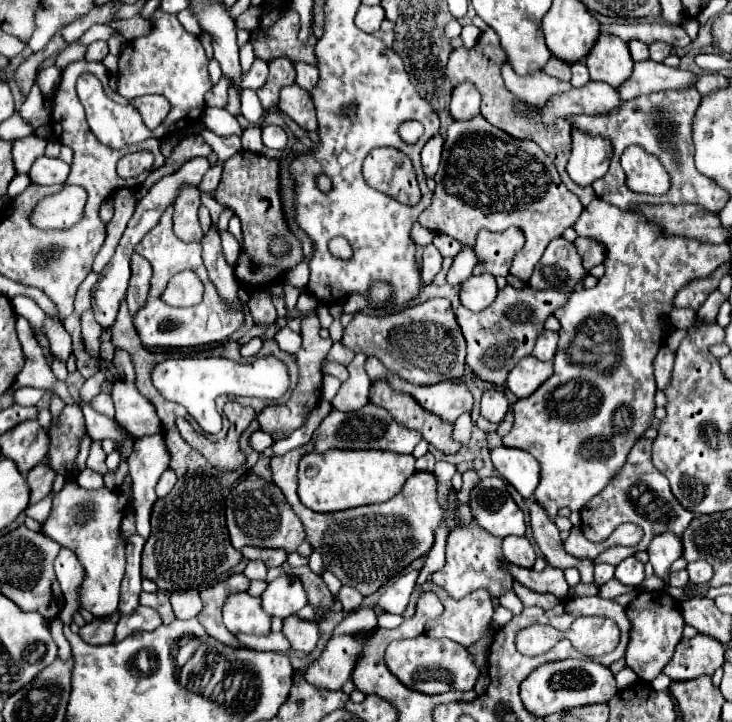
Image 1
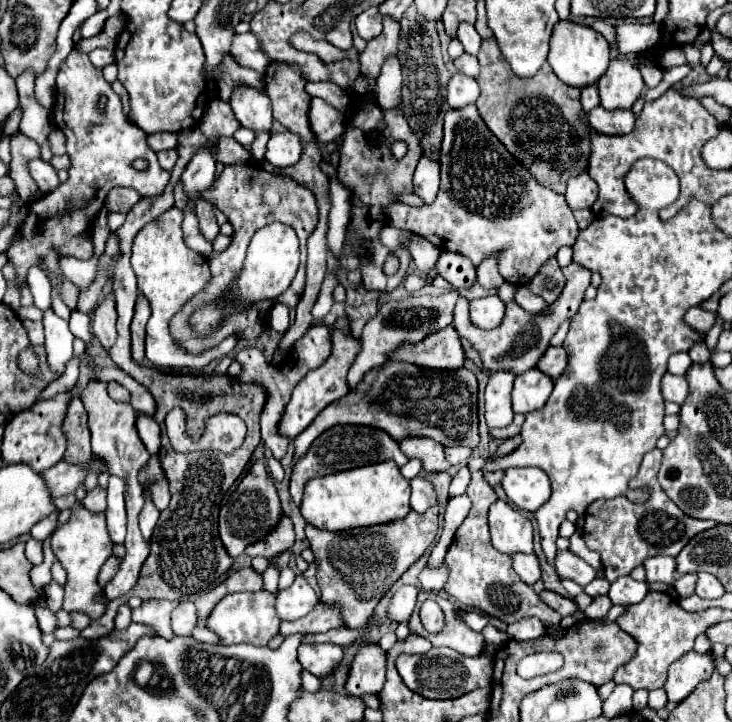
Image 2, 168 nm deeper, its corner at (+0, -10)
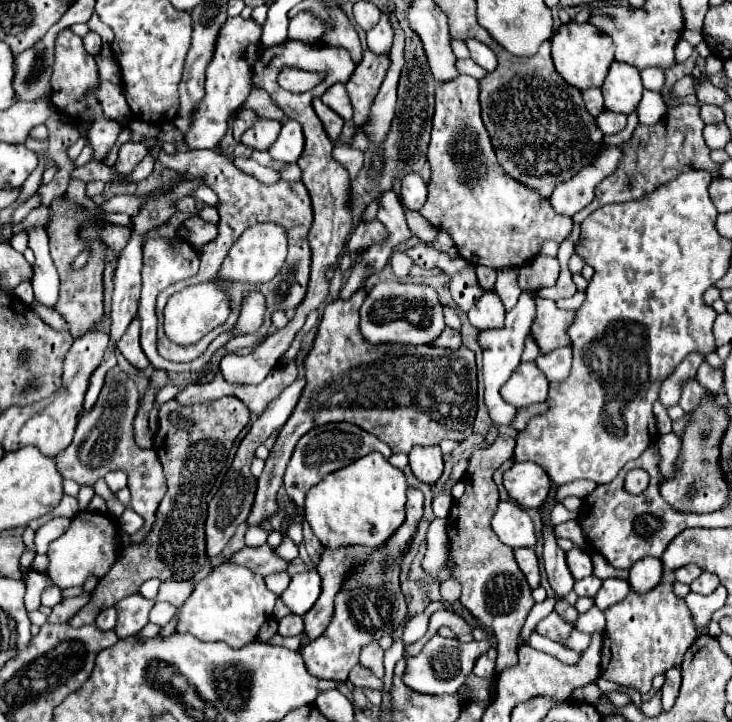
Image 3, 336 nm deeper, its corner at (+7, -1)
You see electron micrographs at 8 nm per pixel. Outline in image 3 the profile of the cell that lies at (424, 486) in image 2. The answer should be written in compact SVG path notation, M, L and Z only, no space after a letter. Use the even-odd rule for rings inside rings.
M415 487L407 489L407 517L405 523L389 537L387 549L377 551L371 555L371 561L347 579L345 587L337 597L335 615L325 629L325 633L305 647L299 649L307 671L319 679L333 679L333 681L347 681L349 671L359 663L359 651L363 645L371 643L373 639L381 639L383 635L391 635L399 625L407 619L407 603L399 589L399 563L403 559L403 551L411 543L411 537L417 531L417 523L423 515L423 493Z

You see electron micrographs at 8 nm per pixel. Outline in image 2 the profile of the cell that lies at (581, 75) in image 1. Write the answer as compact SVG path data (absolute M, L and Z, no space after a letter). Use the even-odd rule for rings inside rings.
M586 86L586 88L582 88L582 96L580 96L580 100L582 100L582 108L584 108L584 112L590 112L592 108L600 106L598 88L596 88L596 86Z

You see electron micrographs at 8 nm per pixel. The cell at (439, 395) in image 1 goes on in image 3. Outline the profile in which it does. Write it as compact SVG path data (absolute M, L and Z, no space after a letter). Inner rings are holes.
M359 287L349 299L337 299L329 303L323 311L323 319L315 337L315 345L305 357L305 377L307 387L297 403L297 409L283 425L275 447L271 449L269 459L265 461L265 469L257 483L257 495L253 503L253 511L247 519L247 525L263 525L271 515L279 511L277 505L277 489L283 485L283 473L287 463L293 455L297 441L313 427L347 421L355 423L361 429L373 433L375 437L383 439L393 453L409 453L413 445L437 445L443 439L463 441L473 433L473 421L477 411L477 369L475 369L475 355L461 347L461 349L441 349L433 345L369 345L357 331L359 321L359 307L365 301L365 287Z

